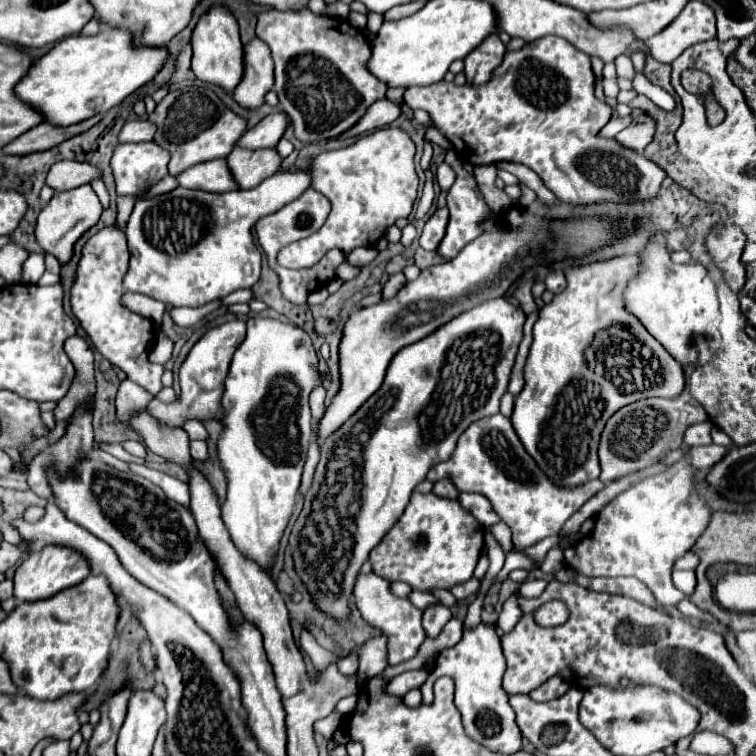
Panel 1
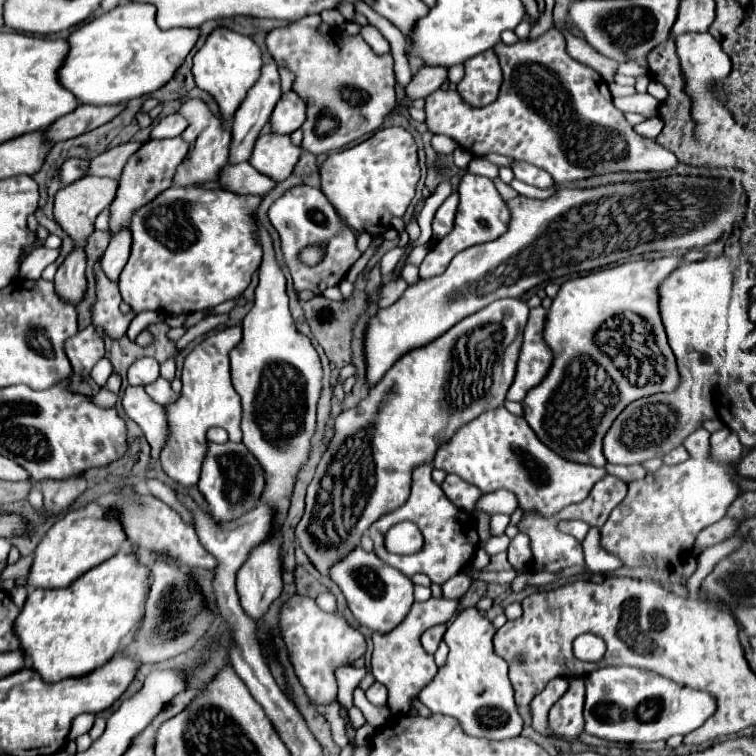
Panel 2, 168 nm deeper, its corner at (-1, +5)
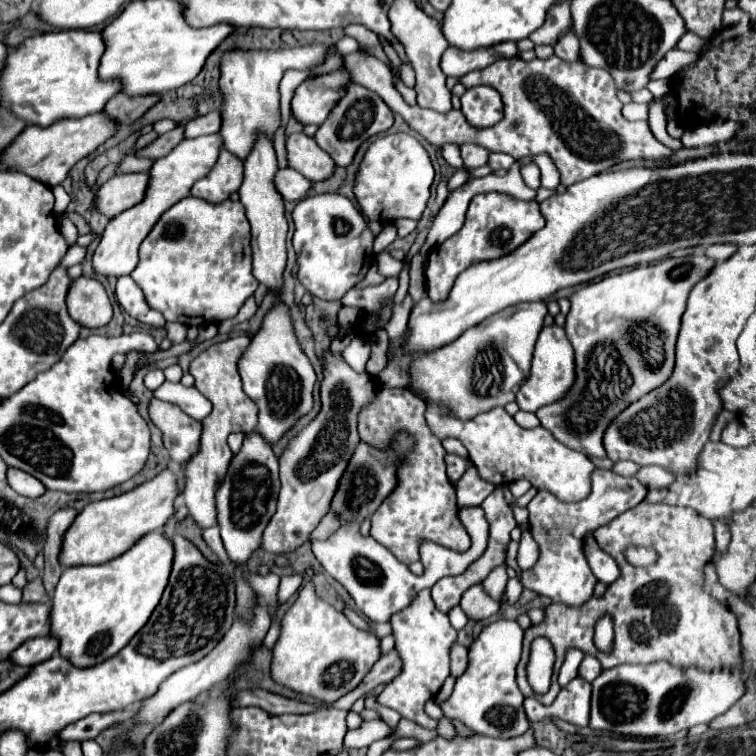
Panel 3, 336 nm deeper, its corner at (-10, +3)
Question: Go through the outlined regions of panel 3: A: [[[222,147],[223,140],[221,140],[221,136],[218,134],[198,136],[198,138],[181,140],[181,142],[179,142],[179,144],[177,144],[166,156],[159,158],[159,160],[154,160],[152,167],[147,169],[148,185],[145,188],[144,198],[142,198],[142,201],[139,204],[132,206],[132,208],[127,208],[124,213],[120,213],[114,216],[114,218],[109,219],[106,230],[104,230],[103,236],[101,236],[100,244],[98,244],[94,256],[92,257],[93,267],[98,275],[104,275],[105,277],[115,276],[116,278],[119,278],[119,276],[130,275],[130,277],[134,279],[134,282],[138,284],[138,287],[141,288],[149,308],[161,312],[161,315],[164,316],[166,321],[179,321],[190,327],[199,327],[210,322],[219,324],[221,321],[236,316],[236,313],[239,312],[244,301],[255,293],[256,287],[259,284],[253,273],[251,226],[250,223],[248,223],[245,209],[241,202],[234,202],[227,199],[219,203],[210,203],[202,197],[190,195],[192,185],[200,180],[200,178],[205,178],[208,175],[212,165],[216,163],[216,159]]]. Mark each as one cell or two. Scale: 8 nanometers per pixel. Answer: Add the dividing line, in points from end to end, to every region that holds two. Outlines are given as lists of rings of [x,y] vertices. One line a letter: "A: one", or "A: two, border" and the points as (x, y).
A: two, border (189, 195), (176, 201), (155, 222), (141, 241), (138, 248), (137, 263), (130, 274)

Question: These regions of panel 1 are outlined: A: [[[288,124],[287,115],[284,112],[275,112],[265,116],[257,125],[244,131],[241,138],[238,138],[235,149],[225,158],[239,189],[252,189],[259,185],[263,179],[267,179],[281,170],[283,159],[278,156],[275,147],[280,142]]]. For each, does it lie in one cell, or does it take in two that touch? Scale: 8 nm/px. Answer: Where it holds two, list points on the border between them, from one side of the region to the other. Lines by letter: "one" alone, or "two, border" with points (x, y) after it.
A: two, border (236, 146), (249, 147), (251, 149), (274, 148)

